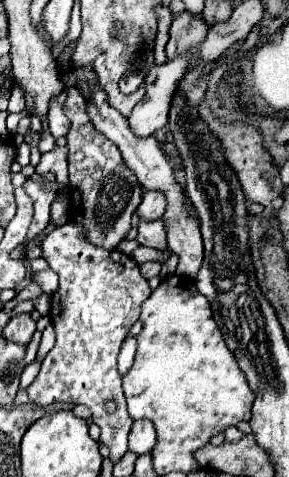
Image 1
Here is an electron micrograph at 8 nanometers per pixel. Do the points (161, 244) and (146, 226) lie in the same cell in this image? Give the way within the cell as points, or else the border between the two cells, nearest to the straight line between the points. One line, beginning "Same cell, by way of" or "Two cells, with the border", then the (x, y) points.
Same cell, by way of (156, 234)

